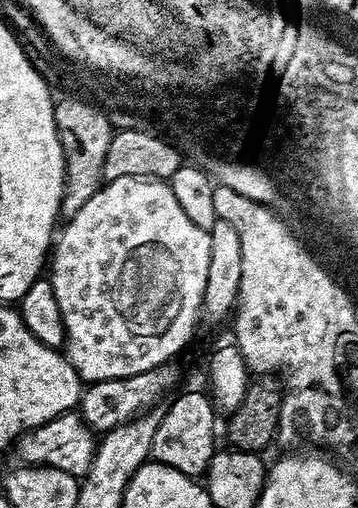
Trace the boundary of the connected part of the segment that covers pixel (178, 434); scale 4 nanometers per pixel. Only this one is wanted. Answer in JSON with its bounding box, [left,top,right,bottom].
[152,390,218,479]

